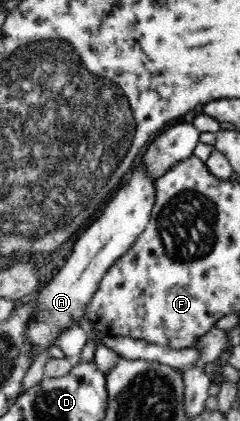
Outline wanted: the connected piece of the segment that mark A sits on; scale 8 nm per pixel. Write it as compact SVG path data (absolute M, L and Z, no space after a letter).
M141 161L135 168L131 178L115 193L115 198L107 204L102 214L92 223L75 241L71 255L58 271L51 282L38 291L37 312L31 320L31 326L27 330L27 337L33 343L33 351L44 353L56 334L73 321L81 324L84 315L84 306L97 288L101 277L107 269L130 249L142 232L145 232L155 206L155 194L157 194L156 180L150 174L145 161Z

